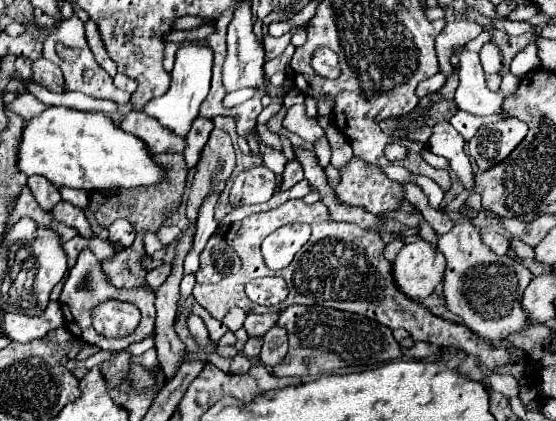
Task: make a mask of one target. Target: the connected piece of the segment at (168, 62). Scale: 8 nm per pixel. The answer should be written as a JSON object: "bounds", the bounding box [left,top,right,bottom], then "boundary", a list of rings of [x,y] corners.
{"bounds":[163,42,180,73],"boundary":[[[167,42],[164,50],[163,66],[169,73],[172,71],[175,61],[176,51],[180,47],[179,43]]]}

